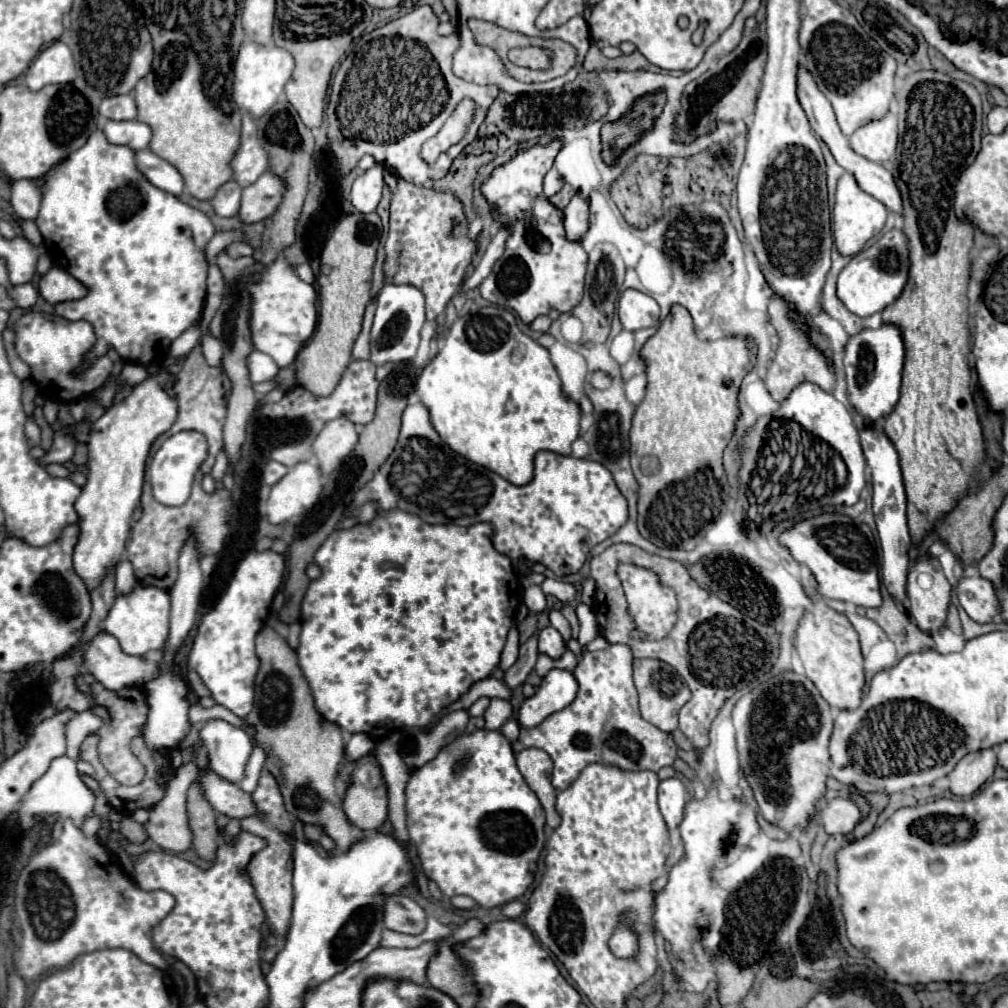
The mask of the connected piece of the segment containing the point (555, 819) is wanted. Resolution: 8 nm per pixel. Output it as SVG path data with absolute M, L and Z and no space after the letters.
M528 747L516 755L516 761L518 761L520 773L524 775L526 783L536 793L536 797L540 799L540 803L546 811L546 825L556 829L560 823L560 815L556 811L556 789L550 783L552 759L548 757L546 751Z

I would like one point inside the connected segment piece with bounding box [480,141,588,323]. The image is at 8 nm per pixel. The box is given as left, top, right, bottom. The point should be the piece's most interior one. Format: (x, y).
(540, 270)

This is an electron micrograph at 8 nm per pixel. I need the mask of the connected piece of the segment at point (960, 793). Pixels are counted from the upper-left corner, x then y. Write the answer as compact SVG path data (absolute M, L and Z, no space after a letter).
M992 749L968 753L948 775L950 791L956 797L970 797L980 785L992 777L996 769L996 753Z

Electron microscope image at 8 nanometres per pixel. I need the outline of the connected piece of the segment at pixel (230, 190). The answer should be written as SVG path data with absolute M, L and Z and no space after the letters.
M228 181L218 189L218 193L212 199L212 205L220 217L234 217L238 215L240 199L242 199L242 187L238 187L238 183L234 181Z

